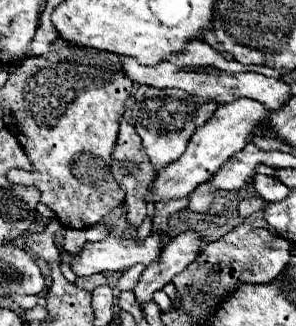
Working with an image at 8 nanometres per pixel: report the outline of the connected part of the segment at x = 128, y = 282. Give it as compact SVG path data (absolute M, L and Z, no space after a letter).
M138 263L136 267L130 267L130 269L124 271L124 275L118 279L116 287L118 287L120 291L130 291L130 289L136 285L136 281L140 279L142 271L144 271L144 267L140 267L140 263Z

